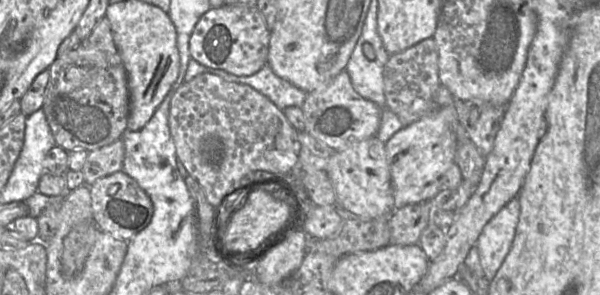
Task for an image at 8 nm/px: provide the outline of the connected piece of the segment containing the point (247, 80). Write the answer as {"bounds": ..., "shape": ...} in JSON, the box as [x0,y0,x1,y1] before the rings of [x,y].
{"bounds":[214,64,308,111],"shape":[[[268,64],[250,76],[236,76],[221,69],[215,69],[214,72],[226,81],[251,86],[282,111],[290,106],[301,107],[308,95],[289,81],[278,77]]]}

